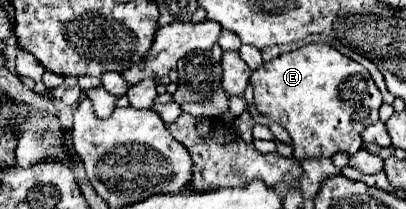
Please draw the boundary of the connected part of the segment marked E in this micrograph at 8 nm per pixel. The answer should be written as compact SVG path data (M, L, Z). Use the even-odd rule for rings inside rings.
M306 44L282 54L250 76L254 86L256 110L282 124L294 142L298 160L310 156L334 156L336 152L354 154L362 148L360 132L378 122L382 94L368 70L328 44Z

